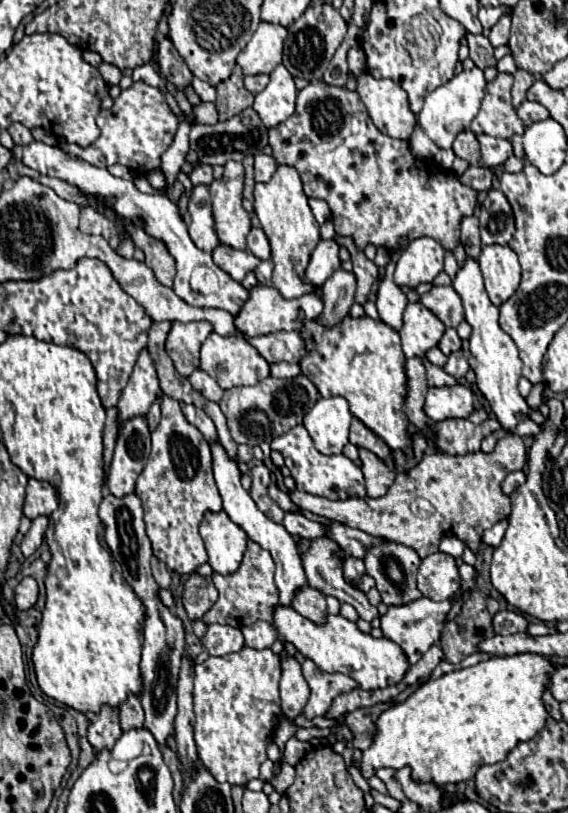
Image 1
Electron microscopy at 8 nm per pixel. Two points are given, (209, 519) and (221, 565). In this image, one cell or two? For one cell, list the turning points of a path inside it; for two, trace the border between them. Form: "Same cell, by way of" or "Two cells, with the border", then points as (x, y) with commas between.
Same cell, by way of (218, 533)

